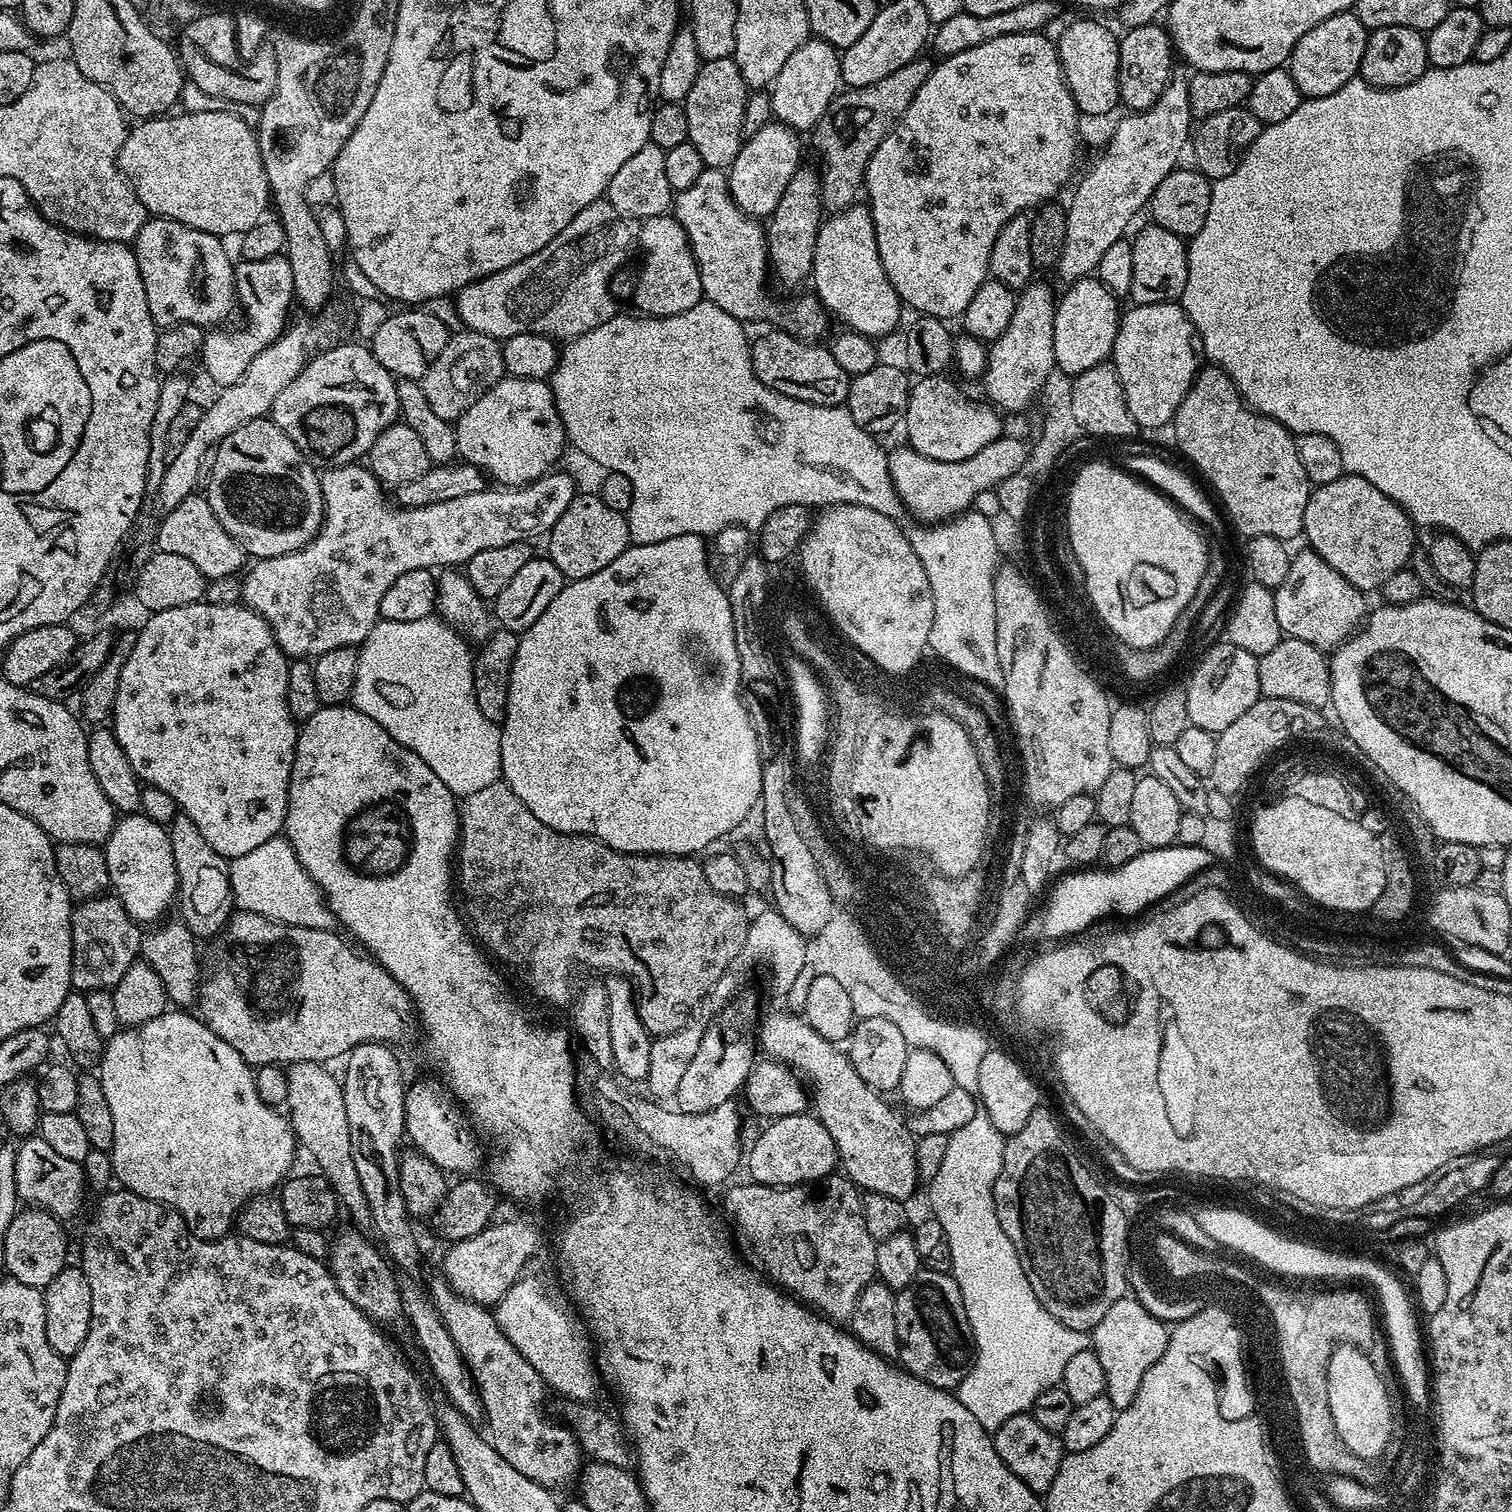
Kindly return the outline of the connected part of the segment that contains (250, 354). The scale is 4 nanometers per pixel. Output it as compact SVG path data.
M281 254L261 260L241 259L234 268L236 274L236 298L239 311L244 311L244 328L233 332L212 330L204 337L199 359L204 360L204 368L216 386L233 384L246 374L246 368L266 346L270 346L284 333L289 323L288 307L294 304L294 274L290 274L288 257Z

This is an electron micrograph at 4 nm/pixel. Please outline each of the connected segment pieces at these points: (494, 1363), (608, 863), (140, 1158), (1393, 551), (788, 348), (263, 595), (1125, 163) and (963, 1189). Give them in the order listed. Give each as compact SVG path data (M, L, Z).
M442 1274L432 1277L427 1286L428 1296L443 1320L447 1332L458 1346L464 1363L468 1366L480 1402L484 1408L485 1421L488 1420L488 1439L503 1459L519 1470L526 1478L538 1482L544 1488L557 1490L573 1482L579 1475L584 1462L584 1453L571 1429L561 1423L554 1423L544 1414L544 1396L548 1394L545 1382L534 1370L533 1365L520 1354L518 1349L504 1336L493 1313L485 1306L464 1299L448 1284Z
M503 782L485 786L482 790L474 790L474 794L463 797L459 801L458 811L460 835L458 851L454 856L454 876L458 881L459 891L460 888L464 891L465 909L463 908L463 911L466 913L467 923L475 939L486 949L487 955L495 958L501 965L509 964L510 967L516 968L521 982L538 999L545 1000L548 1004L566 1003L567 1005L569 1003L574 992L572 975L576 972L576 963L585 964L586 967L600 972L599 974L625 976L632 981L636 989L640 1017L653 1038L674 1034L687 1022L692 1009L698 1006L699 1000L711 991L718 982L718 978L725 973L726 966L730 965L734 956L742 950L743 943L746 942L750 912L740 905L743 903L739 899L718 894L718 890L710 887L710 882L706 882L703 863L699 859L692 856L653 856L638 852L619 852L593 836L581 836L579 832L559 832L546 826L546 822L538 822L538 818L530 814L522 798L518 798L518 794L514 794L514 790L510 790L510 786Z
M169 1010L158 1018L150 1018L150 1022L145 1024L121 1027L113 1036L107 1037L104 1056L98 1065L98 1075L102 1082L102 1094L106 1094L110 1115L114 1118L114 1146L110 1153L113 1177L117 1181L121 1180L124 1183L121 1185L127 1191L174 1209L179 1216L184 1217L188 1229L200 1240L216 1240L233 1231L234 1221L249 1200L271 1193L293 1171L292 1159L298 1153L298 1141L287 1115L280 1113L279 1116L276 1113L279 1111L258 1094L253 1065L246 1063L242 1054L230 1046L230 1042L222 1042L222 1038L218 1038L218 1034L214 1034L214 1030L210 1030L210 1026L206 1026L199 1015L192 1013L191 1016L188 1012L191 1011Z
M1345 474L1334 482L1313 487L1306 502L1304 530L1307 547L1318 553L1355 588L1378 590L1398 570L1409 567L1416 536L1407 512L1393 504L1378 486Z
M787 330L768 332L753 339L750 347L752 369L762 386L786 394L786 398L798 398L818 406L843 405L847 401L850 377L838 366L831 347L824 345L823 348L820 342L805 342Z
M363 463L343 464L337 468L325 467L320 472L320 485L322 486L322 498L324 499L324 525L320 527L320 532L305 548L300 548L296 552L287 552L281 556L274 558L266 558L265 560L256 560L253 568L247 569L248 577L243 577L240 594L243 603L254 609L256 613L270 626L270 630L274 634L274 638L278 642L278 646L283 650L285 656L289 658L315 658L326 654L330 650L338 650L339 648L356 648L363 644L364 639L370 634L372 627L376 625L377 620L381 619L380 603L382 602L382 594L386 594L386 590L390 590L390 586L394 586L394 582L398 582L398 578L402 578L402 574L406 574L410 570L448 570L453 566L467 565L470 558L474 558L474 554L478 554L482 550L491 550L493 546L506 546L506 542L518 542L519 540L528 540L531 532L540 531L541 534L547 534L552 531L554 522L558 522L558 518L562 518L562 514L566 514L566 506L570 506L570 502L578 495L576 488L576 480L568 472L559 472L553 470L539 478L527 486L518 488L501 487L500 492L491 492L485 490L476 494L465 494L462 498L453 498L449 501L434 502L433 505L418 506L417 508L404 508L397 506L391 499L389 501L384 497L385 489L379 480L373 476L371 470Z
M1181 78L1181 80L1173 79L1166 86L1166 90L1162 90L1162 94L1158 98L1158 102L1154 102L1154 106L1150 106L1145 112L1132 112L1131 114L1124 114L1120 121L1116 124L1116 129L1112 132L1112 137L1108 140L1108 149L1101 154L1096 160L1096 165L1085 174L1080 180L1080 185L1076 189L1073 187L1072 201L1066 204L1066 242L1062 246L1062 254L1060 261L1055 266L1055 275L1058 274L1064 279L1064 282L1071 282L1073 280L1083 280L1091 277L1095 273L1098 262L1102 262L1102 254L1106 254L1106 250L1110 250L1110 246L1114 246L1114 242L1125 239L1128 227L1132 224L1132 219L1139 214L1140 211L1145 211L1146 205L1151 201L1154 190L1158 190L1158 182L1162 182L1162 178L1166 178L1166 174L1170 174L1181 163L1180 155L1185 155L1186 149L1190 144L1190 137L1194 132L1194 117L1190 110L1190 94L1188 93L1188 81Z
M983 1110L977 1111L966 1126L948 1137L942 1166L927 1189L932 1199L931 1215L942 1222L942 1230L950 1238L950 1275L958 1282L976 1340L976 1360L960 1384L958 1395L962 1406L989 1430L1002 1426L1006 1418L1028 1412L1042 1390L1063 1381L1066 1362L1090 1347L1089 1333L1058 1322L1038 1302L1038 1294L1026 1282L1022 1262L1018 1262L1018 1254L998 1222L992 1183L1002 1170L1005 1143L1004 1133L996 1129Z

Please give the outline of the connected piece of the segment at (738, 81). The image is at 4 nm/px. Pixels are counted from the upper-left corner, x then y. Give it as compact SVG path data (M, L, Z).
M732 56L718 58L717 60L705 60L698 70L698 78L694 78L694 86L690 86L690 94L682 102L686 110L686 123L689 124L688 143L698 150L705 168L719 168L727 170L731 168L734 158L738 158L738 150L745 142L744 135L744 111L750 95L750 89L744 83L742 70L736 65Z

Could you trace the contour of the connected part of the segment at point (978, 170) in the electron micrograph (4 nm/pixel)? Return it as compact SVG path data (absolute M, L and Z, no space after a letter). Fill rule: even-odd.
M1027 32L1026 34L1006 34L1002 38L994 38L990 42L982 42L982 46L970 46L970 50L962 50L962 54L943 57L933 67L932 73L922 82L918 94L906 106L900 115L900 121L892 127L890 134L882 138L878 150L870 158L868 168L864 171L863 191L868 192L867 207L872 213L874 234L878 242L878 254L882 258L882 266L886 270L886 278L894 286L901 301L913 308L913 313L925 316L937 316L945 322L951 316L963 317L966 306L970 306L970 298L978 294L978 286L989 279L988 263L994 250L994 242L998 234L1006 226L1010 218L1027 213L1041 204L1057 199L1056 195L1069 187L1068 179L1076 168L1076 155L1080 152L1080 120L1082 113L1077 108L1074 98L1064 82L1064 71L1060 65L1060 55L1056 52L1056 44L1047 40L1044 32Z

